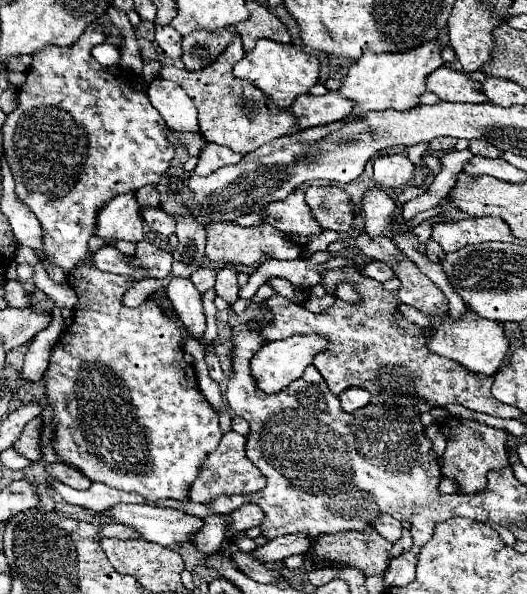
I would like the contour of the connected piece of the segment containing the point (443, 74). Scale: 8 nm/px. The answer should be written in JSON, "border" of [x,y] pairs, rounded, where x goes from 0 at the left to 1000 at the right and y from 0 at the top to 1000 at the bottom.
{"border":[[[839,111],[812,128],[808,148],[824,155],[835,168],[846,168],[846,172],[888,172],[888,175],[922,172],[922,162],[915,162],[911,138],[850,111]]]}

